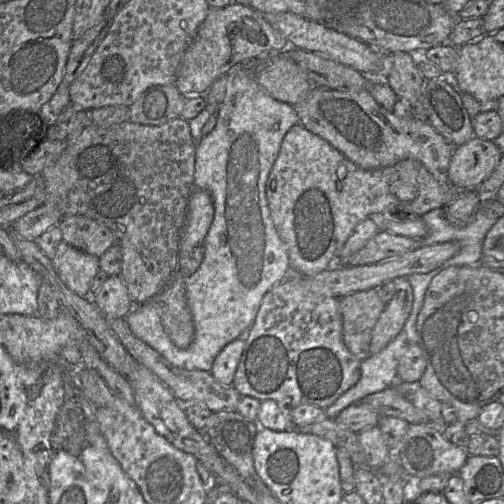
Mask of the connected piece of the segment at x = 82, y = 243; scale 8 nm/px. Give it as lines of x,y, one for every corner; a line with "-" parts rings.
63,216
58,226
66,243
98,258
116,243
114,233
91,218

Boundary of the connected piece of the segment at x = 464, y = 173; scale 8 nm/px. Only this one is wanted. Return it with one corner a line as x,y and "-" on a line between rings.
473,135
454,149
446,176
456,187
476,190
499,164
502,154
493,141

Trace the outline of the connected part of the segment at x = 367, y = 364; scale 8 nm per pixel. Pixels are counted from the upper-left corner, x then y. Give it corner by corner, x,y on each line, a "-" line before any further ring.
401,331
384,349
369,355
361,362
358,382
325,409
330,419
335,419
344,409
363,398
380,392
398,381
399,361
409,345
405,331

